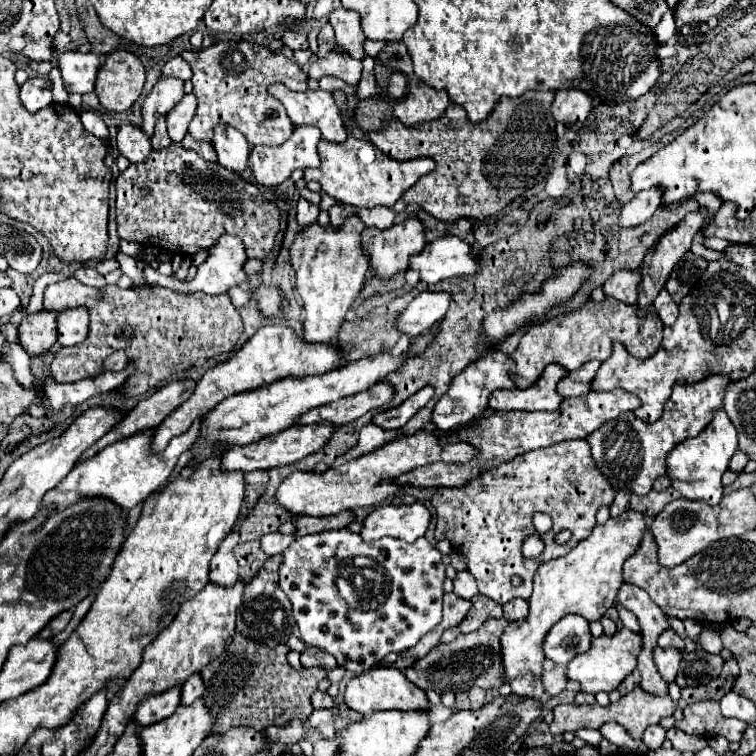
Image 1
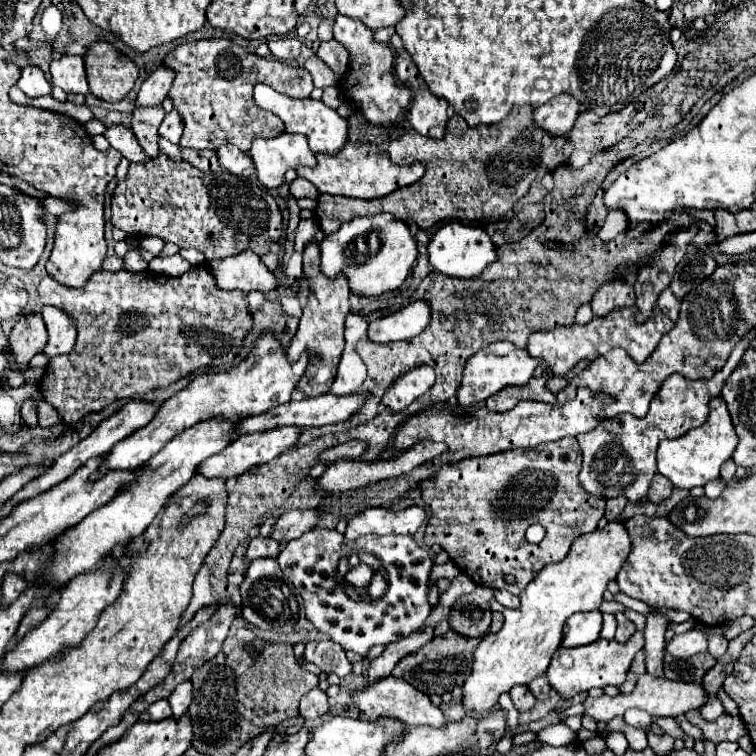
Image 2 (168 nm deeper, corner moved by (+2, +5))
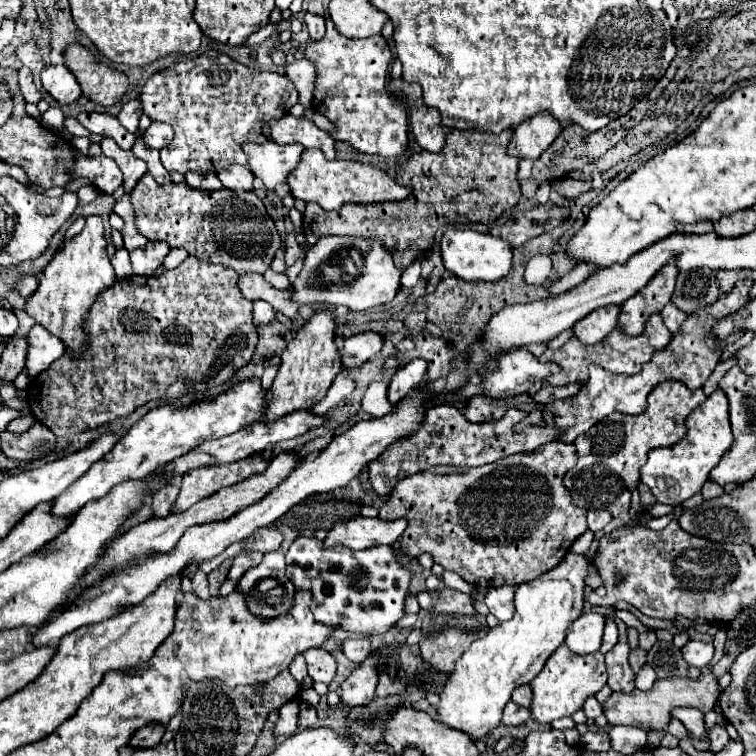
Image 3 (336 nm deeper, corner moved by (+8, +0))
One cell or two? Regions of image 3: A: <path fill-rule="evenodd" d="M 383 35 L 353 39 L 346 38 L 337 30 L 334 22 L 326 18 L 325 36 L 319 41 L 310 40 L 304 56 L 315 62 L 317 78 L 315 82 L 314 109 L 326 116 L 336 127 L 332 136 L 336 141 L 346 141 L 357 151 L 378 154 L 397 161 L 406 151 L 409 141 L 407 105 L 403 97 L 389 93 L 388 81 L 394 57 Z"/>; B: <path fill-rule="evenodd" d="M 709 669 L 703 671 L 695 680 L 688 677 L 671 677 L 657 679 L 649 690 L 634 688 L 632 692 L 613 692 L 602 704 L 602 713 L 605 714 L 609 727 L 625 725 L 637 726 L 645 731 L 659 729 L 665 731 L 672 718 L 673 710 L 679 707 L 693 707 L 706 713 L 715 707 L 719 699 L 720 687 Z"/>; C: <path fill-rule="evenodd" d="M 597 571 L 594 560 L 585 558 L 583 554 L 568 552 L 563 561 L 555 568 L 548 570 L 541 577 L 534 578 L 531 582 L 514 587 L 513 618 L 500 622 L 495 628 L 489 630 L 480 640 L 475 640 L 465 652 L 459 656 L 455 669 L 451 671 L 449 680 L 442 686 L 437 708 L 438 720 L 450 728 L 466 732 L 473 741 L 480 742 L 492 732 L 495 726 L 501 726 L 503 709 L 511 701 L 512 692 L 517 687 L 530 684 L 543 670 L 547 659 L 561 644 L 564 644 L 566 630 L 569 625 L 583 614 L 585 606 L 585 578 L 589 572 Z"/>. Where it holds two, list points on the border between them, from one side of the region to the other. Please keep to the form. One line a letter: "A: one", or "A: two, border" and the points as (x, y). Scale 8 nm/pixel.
A: one
B: one
C: one

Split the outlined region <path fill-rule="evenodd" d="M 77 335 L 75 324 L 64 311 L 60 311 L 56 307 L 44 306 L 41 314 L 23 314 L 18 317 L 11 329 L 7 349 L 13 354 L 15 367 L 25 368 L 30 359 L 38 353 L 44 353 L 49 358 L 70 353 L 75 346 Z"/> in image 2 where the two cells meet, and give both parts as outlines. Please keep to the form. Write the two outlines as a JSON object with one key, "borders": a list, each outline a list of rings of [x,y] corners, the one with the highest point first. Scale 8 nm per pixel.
{"borders":[[[[44,306],[40,315],[48,333],[48,341],[42,353],[49,358],[70,353],[78,334],[69,316],[64,311],[50,306]]],[[[23,314],[18,317],[8,340],[7,349],[13,354],[15,367],[27,367],[34,355],[43,352],[48,341],[47,328],[41,315]]]]}

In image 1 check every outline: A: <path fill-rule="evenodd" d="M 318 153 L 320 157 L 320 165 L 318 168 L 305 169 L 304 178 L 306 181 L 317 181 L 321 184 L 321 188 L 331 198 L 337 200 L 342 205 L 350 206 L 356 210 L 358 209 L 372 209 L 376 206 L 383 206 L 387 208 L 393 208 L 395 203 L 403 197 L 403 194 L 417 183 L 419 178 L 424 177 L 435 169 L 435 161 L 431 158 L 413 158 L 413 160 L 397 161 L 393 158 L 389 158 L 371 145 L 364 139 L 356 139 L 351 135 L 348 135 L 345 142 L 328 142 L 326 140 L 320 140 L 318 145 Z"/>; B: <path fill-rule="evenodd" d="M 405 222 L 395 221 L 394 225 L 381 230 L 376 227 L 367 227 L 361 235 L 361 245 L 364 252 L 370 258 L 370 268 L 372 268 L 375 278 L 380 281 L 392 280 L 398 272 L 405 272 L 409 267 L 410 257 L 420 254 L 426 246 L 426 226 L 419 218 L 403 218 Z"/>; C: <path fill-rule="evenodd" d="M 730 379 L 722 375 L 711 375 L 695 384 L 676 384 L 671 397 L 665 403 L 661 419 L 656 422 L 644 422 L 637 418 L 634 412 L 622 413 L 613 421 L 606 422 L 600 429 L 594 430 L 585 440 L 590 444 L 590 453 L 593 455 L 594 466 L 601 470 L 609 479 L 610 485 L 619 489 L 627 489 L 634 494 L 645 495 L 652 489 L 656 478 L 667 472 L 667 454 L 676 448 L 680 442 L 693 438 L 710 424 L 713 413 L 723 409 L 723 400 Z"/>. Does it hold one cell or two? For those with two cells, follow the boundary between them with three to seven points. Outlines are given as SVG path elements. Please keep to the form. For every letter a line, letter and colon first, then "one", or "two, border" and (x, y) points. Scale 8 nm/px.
A: one
B: one
C: one

